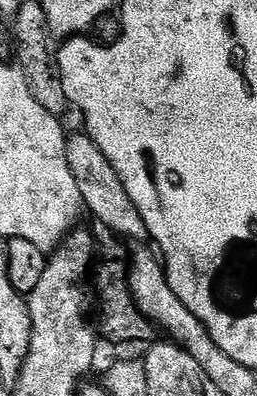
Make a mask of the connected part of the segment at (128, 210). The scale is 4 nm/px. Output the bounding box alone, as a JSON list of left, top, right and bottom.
[66,132,148,244]

